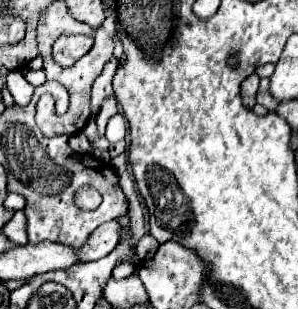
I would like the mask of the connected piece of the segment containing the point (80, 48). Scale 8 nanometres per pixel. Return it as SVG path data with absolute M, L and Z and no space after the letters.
M62 35L53 44L53 58L62 67L73 65L88 49L92 39L84 35Z

